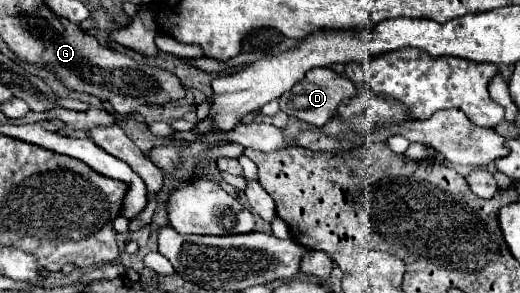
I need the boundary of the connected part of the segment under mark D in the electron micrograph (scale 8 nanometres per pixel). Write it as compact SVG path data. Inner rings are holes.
M312 69L300 83L296 83L296 87L280 97L280 109L290 117L298 117L306 123L322 127L338 113L338 105L354 95L358 95L358 87L348 77L338 75L332 69Z

